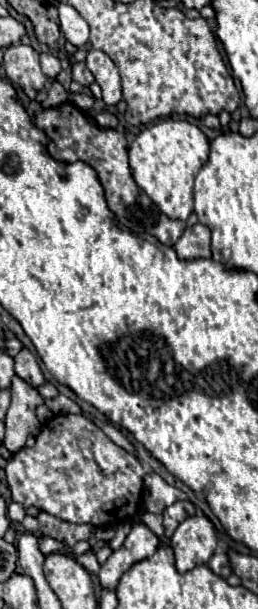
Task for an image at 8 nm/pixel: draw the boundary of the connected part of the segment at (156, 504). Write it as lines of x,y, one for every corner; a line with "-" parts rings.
146,473
144,475
144,487
148,489
148,511
150,513
162,513
164,507
172,505
178,499
186,499
185,493
178,491
176,487
170,487
160,475

